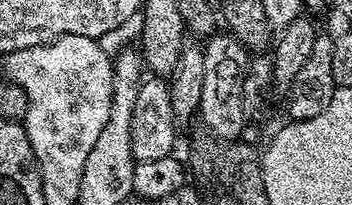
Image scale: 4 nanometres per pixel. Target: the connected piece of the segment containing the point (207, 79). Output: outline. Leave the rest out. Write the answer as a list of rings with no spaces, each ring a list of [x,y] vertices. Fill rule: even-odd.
[[[218,32],[209,39],[204,46],[204,84],[202,85],[202,99],[198,105],[198,114],[207,131],[215,138],[222,138],[225,142],[233,142],[243,137],[242,129],[248,125],[248,119],[242,103],[242,79],[244,71],[250,66],[251,55],[237,38],[226,32]]]

